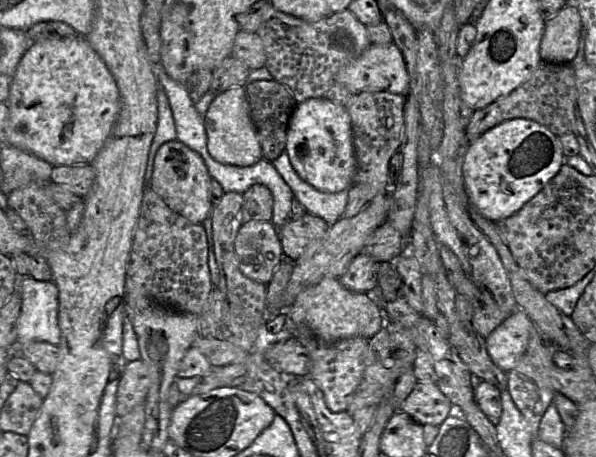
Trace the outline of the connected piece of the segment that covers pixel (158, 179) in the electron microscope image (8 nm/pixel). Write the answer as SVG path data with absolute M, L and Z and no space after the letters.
M178 139L164 143L157 151L151 188L171 210L192 223L202 224L211 215L213 208L210 199L211 180L212 177L202 157Z

